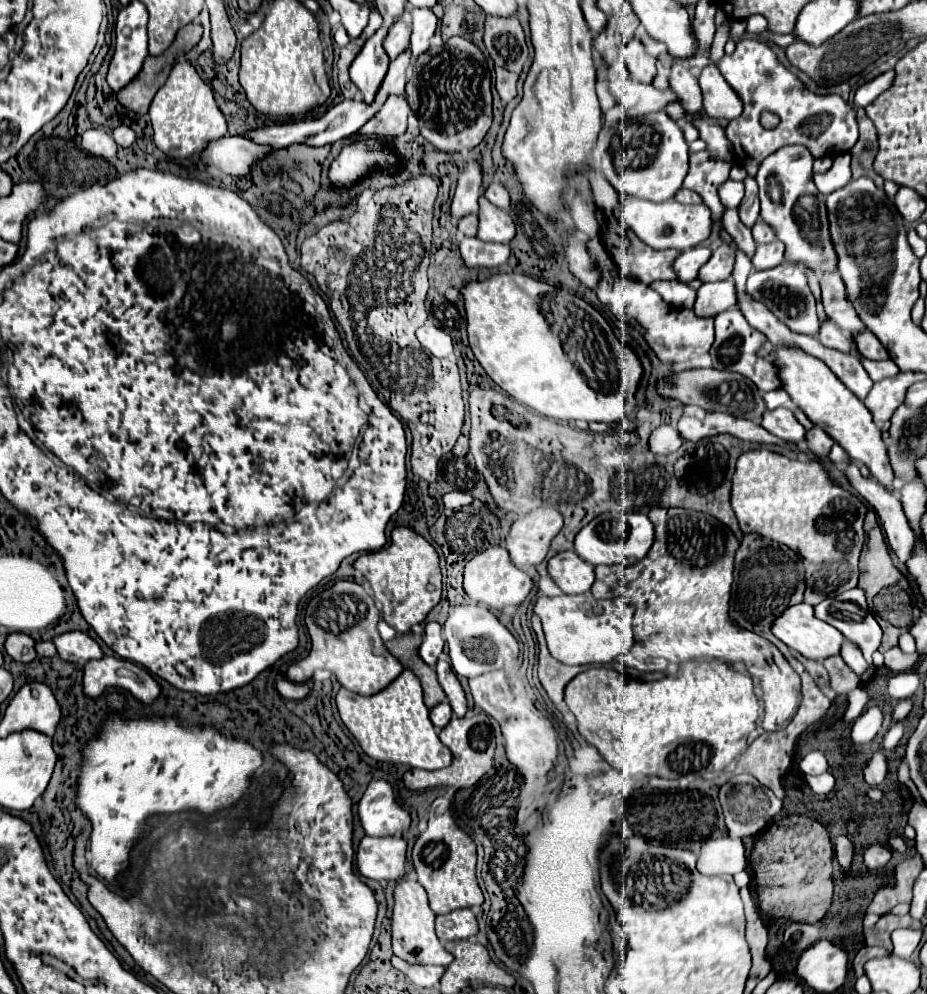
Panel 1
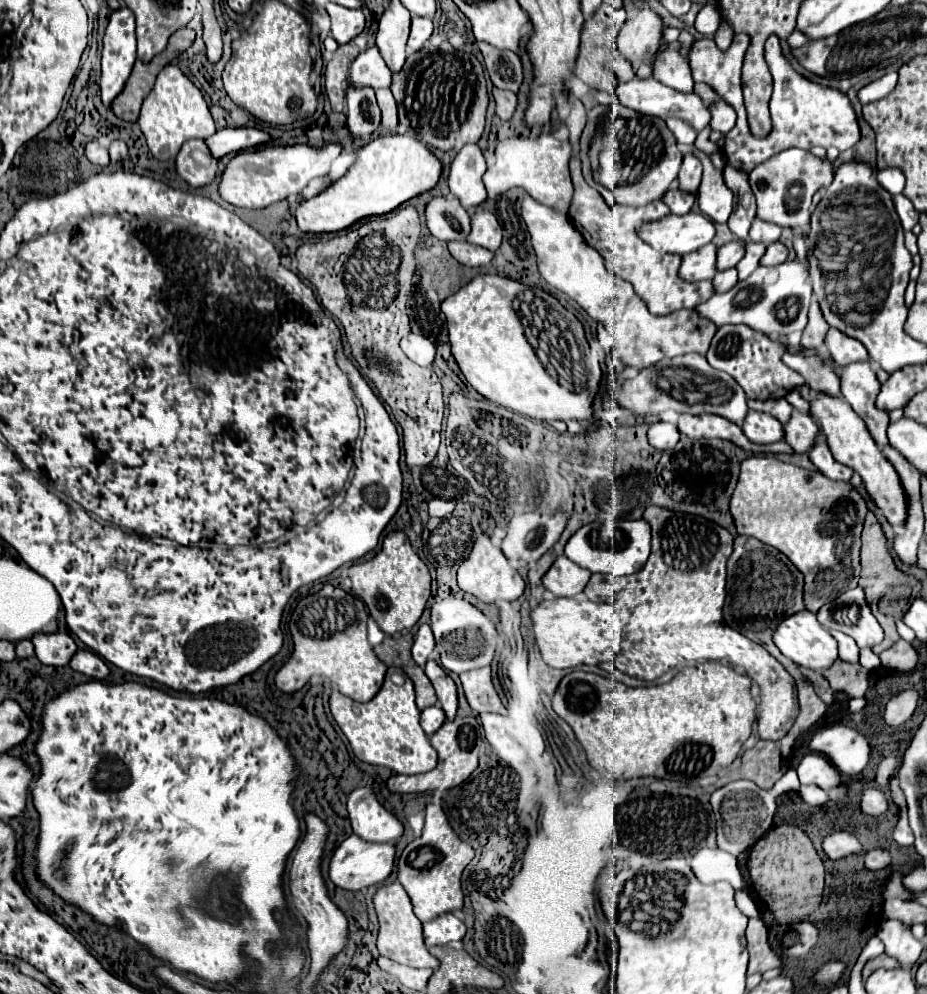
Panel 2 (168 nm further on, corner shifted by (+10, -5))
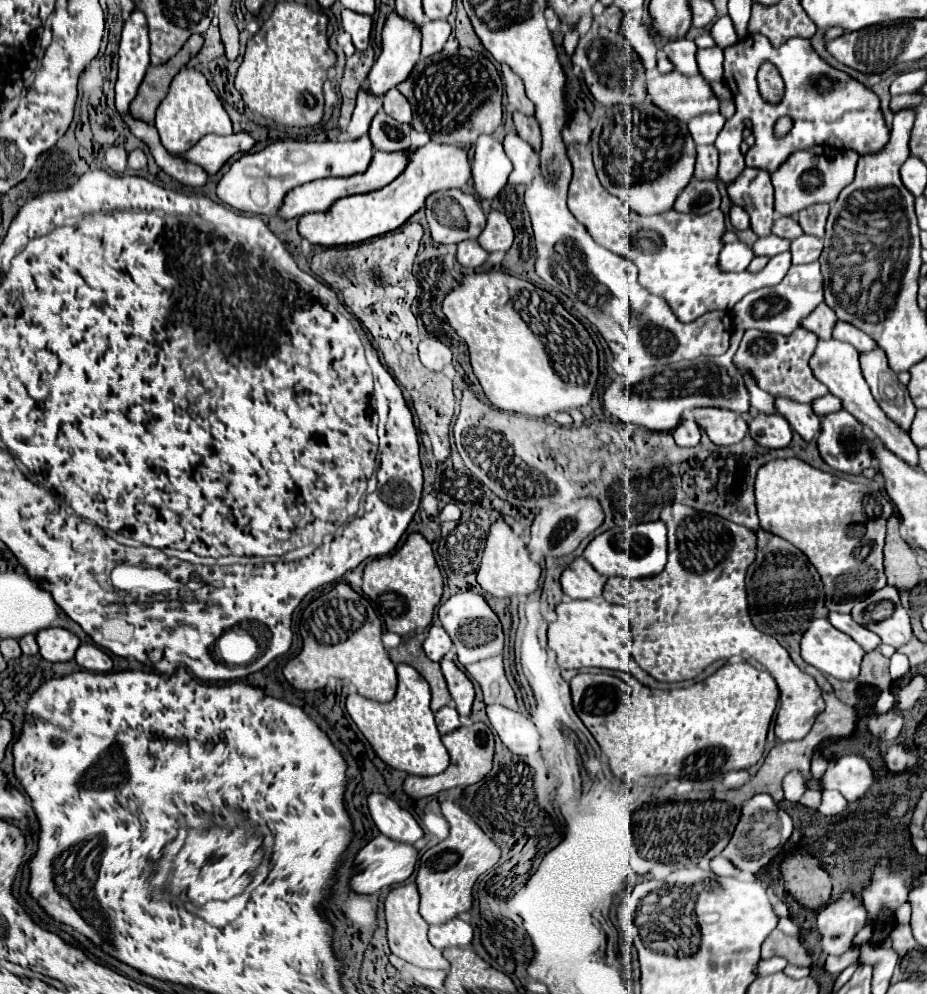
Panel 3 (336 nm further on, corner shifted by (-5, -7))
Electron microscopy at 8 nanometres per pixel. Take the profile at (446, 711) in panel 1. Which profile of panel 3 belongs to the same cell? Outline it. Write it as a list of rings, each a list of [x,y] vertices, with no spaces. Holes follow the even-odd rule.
[[[444,706],[436,712],[436,726],[440,734],[448,734],[456,728],[460,728],[460,716],[454,706]]]

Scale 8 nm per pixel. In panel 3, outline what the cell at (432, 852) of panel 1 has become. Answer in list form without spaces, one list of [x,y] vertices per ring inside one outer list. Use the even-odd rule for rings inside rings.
[[[446,800],[446,802],[442,802],[442,814],[450,824],[450,834],[448,834],[446,840],[428,848],[420,856],[418,874],[416,874],[416,886],[418,886],[418,892],[420,892],[420,914],[428,922],[428,925],[434,924],[429,925],[428,932],[430,932],[430,926],[440,926],[440,924],[456,918],[460,912],[468,912],[472,908],[472,886],[474,886],[476,878],[482,872],[486,872],[488,868],[492,868],[500,858],[500,848],[480,830],[480,826],[460,806]]]

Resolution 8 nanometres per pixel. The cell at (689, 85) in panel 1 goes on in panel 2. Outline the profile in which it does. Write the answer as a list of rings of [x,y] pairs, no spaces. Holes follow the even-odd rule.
[[[665,48],[655,56],[653,62],[653,78],[659,82],[673,86],[679,92],[693,92],[693,76],[689,70],[687,56],[681,56],[677,50]]]

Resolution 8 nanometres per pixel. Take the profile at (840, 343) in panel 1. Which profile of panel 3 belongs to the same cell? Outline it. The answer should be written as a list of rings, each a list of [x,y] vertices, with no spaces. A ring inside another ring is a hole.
[[[820,304],[820,308],[816,308],[816,312],[812,312],[812,316],[808,316],[808,320],[804,320],[802,326],[814,332],[820,340],[830,340],[836,320],[836,314],[826,304]]]

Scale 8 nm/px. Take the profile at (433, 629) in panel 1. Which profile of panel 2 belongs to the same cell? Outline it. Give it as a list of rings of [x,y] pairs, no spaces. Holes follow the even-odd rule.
[[[421,624],[417,630],[417,636],[415,636],[415,642],[413,642],[413,660],[419,666],[425,666],[433,648],[435,648],[435,638],[433,638],[431,628],[429,628],[429,624]]]

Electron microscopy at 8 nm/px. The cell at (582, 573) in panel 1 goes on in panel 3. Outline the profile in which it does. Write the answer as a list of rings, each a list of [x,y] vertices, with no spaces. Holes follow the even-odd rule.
[[[576,558],[564,572],[562,572],[562,590],[570,598],[598,598],[602,596],[602,588],[606,584],[606,576],[598,574],[584,558]]]

